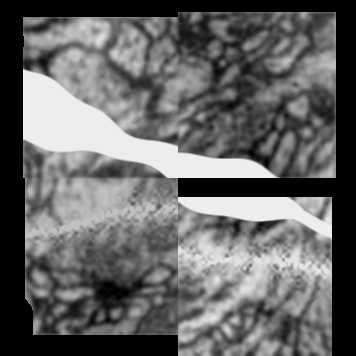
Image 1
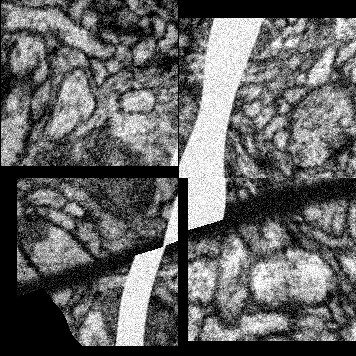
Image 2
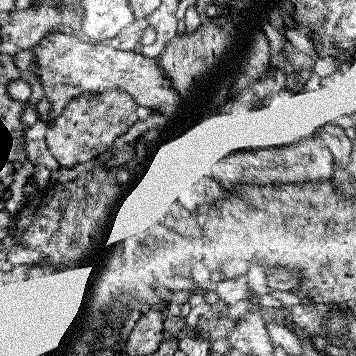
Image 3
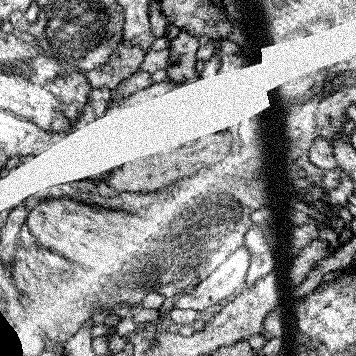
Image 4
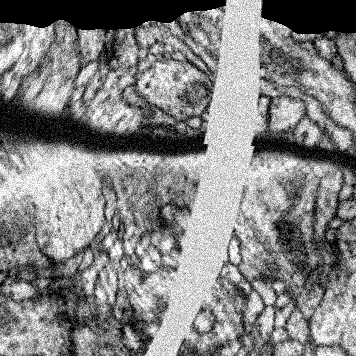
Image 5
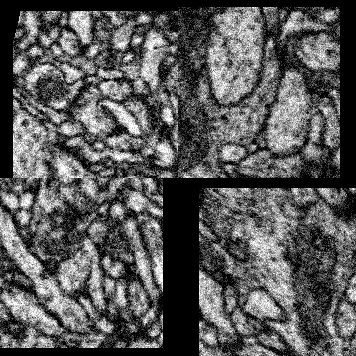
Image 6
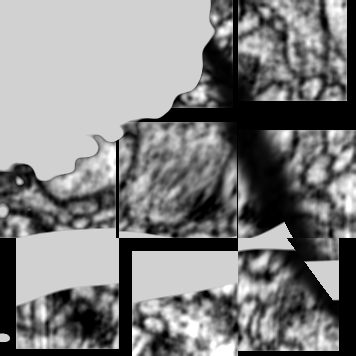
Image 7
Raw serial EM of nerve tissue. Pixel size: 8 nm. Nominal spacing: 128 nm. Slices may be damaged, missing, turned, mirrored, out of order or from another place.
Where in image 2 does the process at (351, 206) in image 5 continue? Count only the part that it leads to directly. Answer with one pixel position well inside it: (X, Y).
(90, 17)

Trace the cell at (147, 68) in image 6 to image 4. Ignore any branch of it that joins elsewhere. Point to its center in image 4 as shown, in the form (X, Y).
(223, 283)

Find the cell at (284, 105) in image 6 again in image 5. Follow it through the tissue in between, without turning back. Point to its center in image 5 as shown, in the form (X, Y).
(19, 146)

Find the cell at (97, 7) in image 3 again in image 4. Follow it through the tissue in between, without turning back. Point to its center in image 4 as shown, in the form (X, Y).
(72, 92)

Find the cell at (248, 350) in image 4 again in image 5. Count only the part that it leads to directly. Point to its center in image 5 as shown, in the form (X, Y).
(225, 299)

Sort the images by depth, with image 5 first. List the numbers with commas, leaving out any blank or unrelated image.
5, 7, 2, 6, 4, 1, 3

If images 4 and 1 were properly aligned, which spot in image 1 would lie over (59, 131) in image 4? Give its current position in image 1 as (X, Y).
(77, 160)

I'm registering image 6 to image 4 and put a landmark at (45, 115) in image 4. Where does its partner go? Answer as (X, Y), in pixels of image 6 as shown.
(320, 41)

